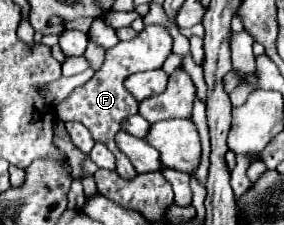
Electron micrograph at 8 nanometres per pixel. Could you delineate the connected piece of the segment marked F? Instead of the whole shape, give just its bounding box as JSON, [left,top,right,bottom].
[55,25,171,179]

